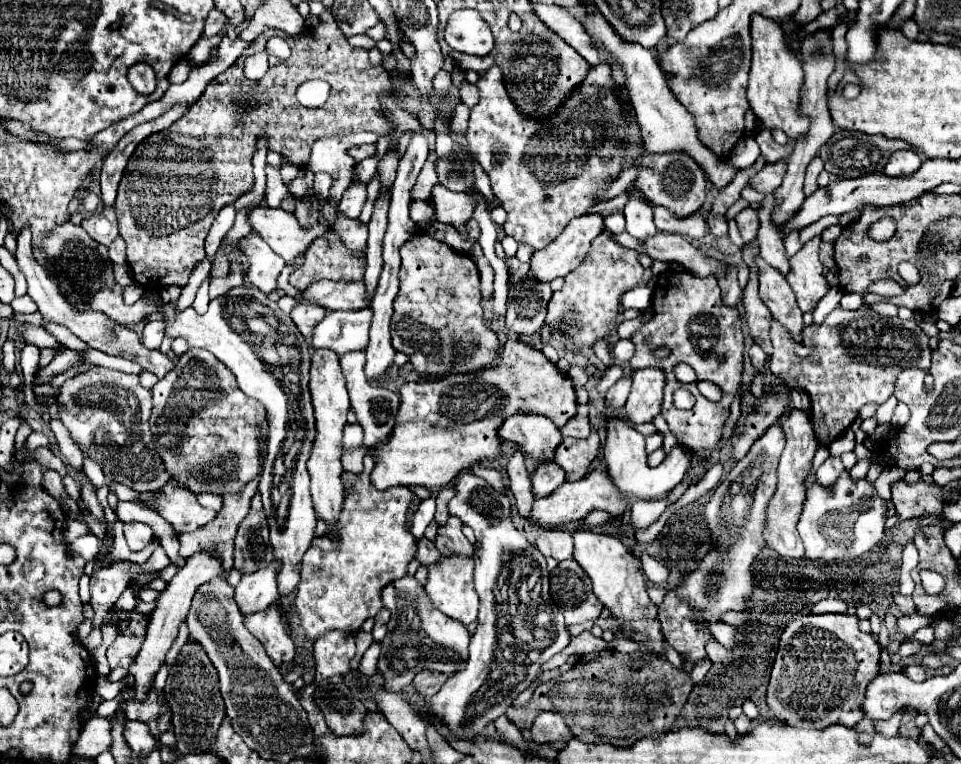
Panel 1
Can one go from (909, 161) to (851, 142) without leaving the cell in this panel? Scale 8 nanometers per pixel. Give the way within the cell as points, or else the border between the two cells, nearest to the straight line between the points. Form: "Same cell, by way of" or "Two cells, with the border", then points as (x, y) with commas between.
Two cells, with the border (883, 172), (886, 163), (888, 163), (888, 159), (894, 153), (896, 153), (896, 151), (913, 150)

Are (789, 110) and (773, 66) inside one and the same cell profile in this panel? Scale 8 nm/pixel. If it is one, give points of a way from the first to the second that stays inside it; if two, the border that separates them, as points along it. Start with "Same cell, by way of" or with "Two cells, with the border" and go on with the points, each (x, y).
Same cell, by way of (783, 88)

